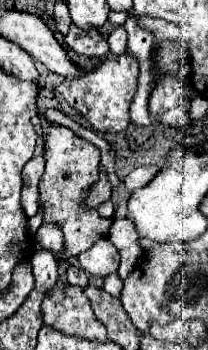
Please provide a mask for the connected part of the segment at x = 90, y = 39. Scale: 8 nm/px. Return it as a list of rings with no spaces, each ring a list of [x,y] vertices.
[[[72,24],[68,36],[64,38],[64,42],[66,42],[68,48],[76,50],[78,54],[86,54],[86,56],[100,58],[100,56],[104,56],[108,52],[108,42],[102,36],[102,32],[96,30],[96,28],[82,30],[76,24]]]

